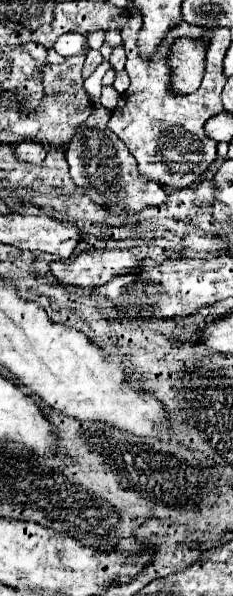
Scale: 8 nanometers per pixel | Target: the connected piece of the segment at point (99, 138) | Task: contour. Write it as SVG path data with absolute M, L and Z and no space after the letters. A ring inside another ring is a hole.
M96 106L88 116L88 120L72 136L66 148L66 160L74 184L82 188L84 194L88 194L94 202L106 206L114 214L120 212L134 214L146 206L162 204L162 200L166 200L164 188L158 182L140 176L136 160L128 152L126 144L122 144L122 140L118 140L118 136L110 132L108 128L110 116L112 116L110 110L106 110L104 106Z

